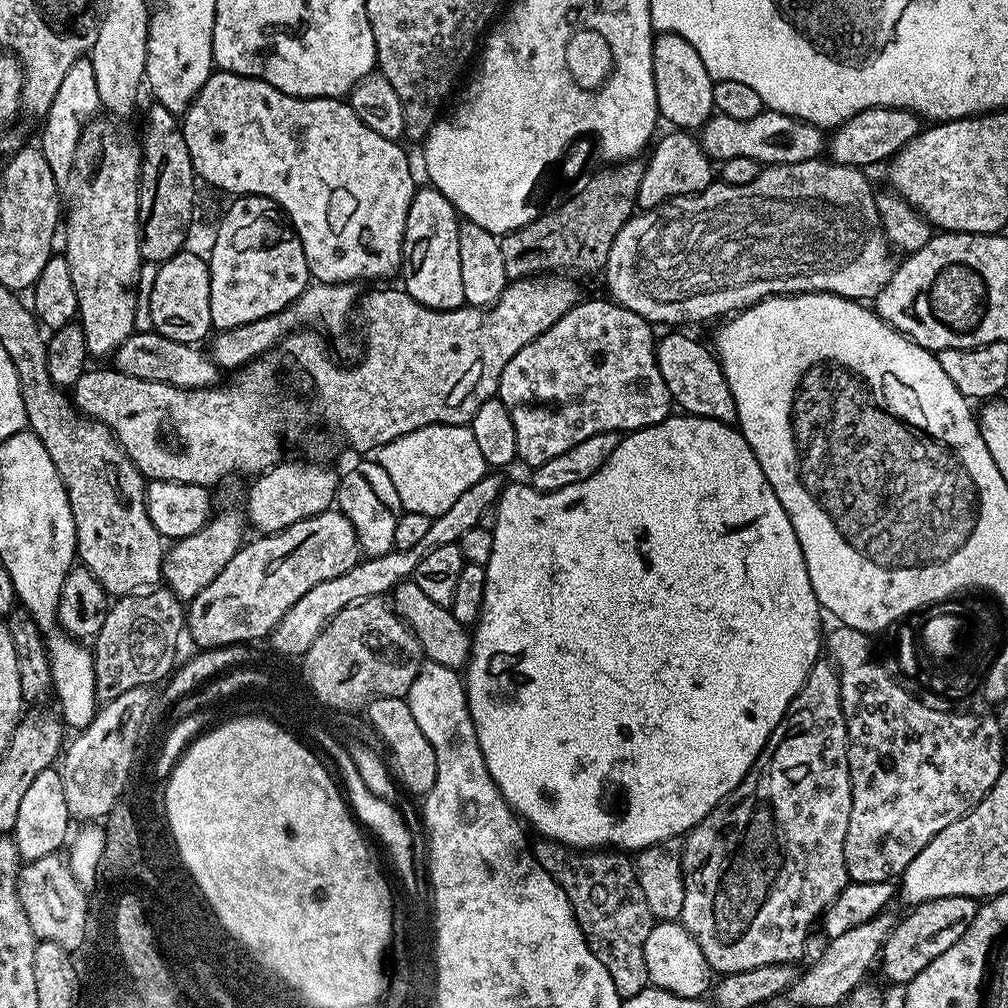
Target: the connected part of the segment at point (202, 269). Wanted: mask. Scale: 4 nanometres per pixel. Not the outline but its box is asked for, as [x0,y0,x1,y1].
[150,251,213,345]

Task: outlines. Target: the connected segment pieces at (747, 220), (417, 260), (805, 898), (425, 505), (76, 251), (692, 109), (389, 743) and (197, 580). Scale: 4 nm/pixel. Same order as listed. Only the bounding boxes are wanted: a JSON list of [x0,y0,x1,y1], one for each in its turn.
[[602,158,894,326],[402,187,465,312],[679,658,852,974],[374,424,488,518],[62,119,142,357],[652,32,714,130],[366,696,438,798],[162,497,246,601]]

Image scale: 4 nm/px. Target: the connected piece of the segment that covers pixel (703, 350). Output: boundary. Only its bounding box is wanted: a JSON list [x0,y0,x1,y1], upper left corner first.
[656,330,736,424]

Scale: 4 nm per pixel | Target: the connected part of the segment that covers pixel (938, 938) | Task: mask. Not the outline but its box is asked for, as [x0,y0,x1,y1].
[878,896,977,986]

